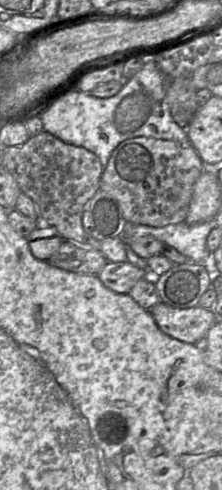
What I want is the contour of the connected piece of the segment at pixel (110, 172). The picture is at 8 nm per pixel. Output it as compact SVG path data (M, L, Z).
M140 136L121 142L112 151L101 175L100 191L108 193L118 202L127 222L160 228L185 221L195 182L203 171L204 162L192 145Z

